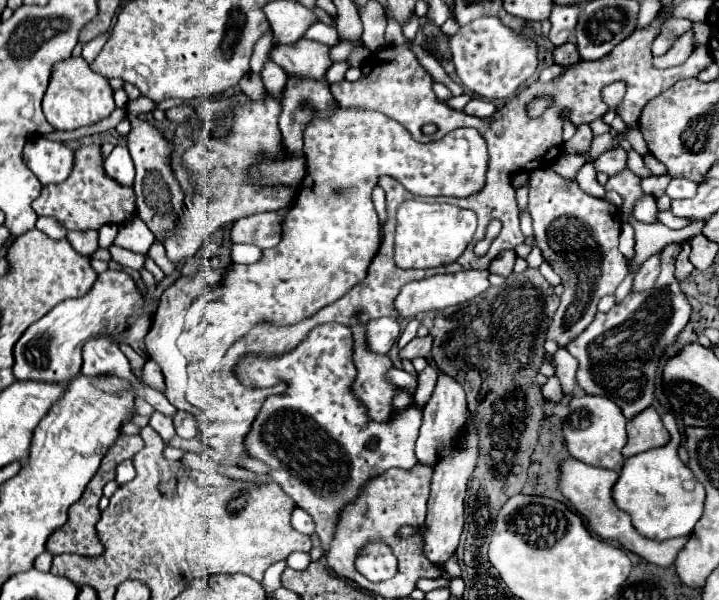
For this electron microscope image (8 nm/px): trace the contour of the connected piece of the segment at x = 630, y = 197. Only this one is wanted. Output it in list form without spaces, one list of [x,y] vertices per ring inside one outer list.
[[[625,168],[625,172],[619,172],[617,176],[611,176],[605,184],[607,190],[615,190],[617,194],[621,194],[623,198],[623,218],[631,214],[633,204],[643,196],[643,190],[639,186],[639,176],[635,176],[629,168]]]

